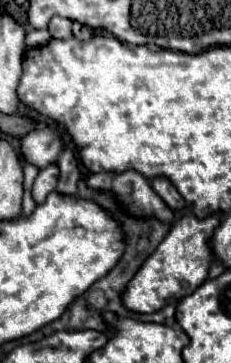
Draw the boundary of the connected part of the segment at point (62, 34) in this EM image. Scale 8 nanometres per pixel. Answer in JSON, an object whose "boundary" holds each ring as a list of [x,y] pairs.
{"boundary":[[[52,17],[48,31],[50,31],[50,35],[52,35],[54,39],[70,39],[70,37],[72,37],[72,29],[70,29],[70,27],[72,27],[72,21],[70,21],[70,19]]]}

